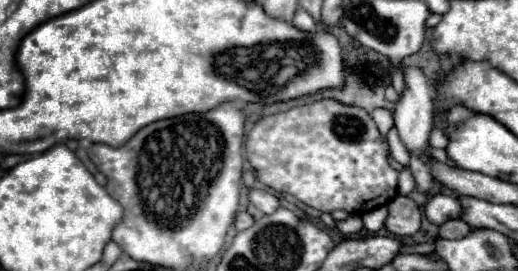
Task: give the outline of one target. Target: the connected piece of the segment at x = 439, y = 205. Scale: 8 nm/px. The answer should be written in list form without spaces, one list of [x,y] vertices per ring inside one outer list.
[[[434,195],[424,205],[424,215],[430,223],[442,225],[448,219],[456,219],[460,215],[460,205],[456,197],[448,195]]]

